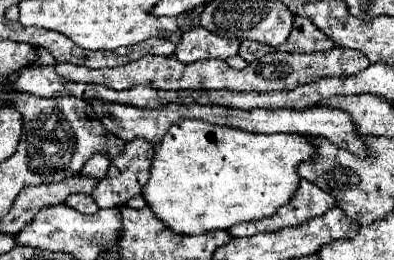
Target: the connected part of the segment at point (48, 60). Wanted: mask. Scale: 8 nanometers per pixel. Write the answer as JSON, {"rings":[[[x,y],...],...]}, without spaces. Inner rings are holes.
{"rings":[[[35,47],[37,49],[37,59],[29,65],[29,67],[39,67],[39,65],[55,65],[57,61],[55,61],[55,57],[47,51],[47,49],[43,49],[43,47]]]}

